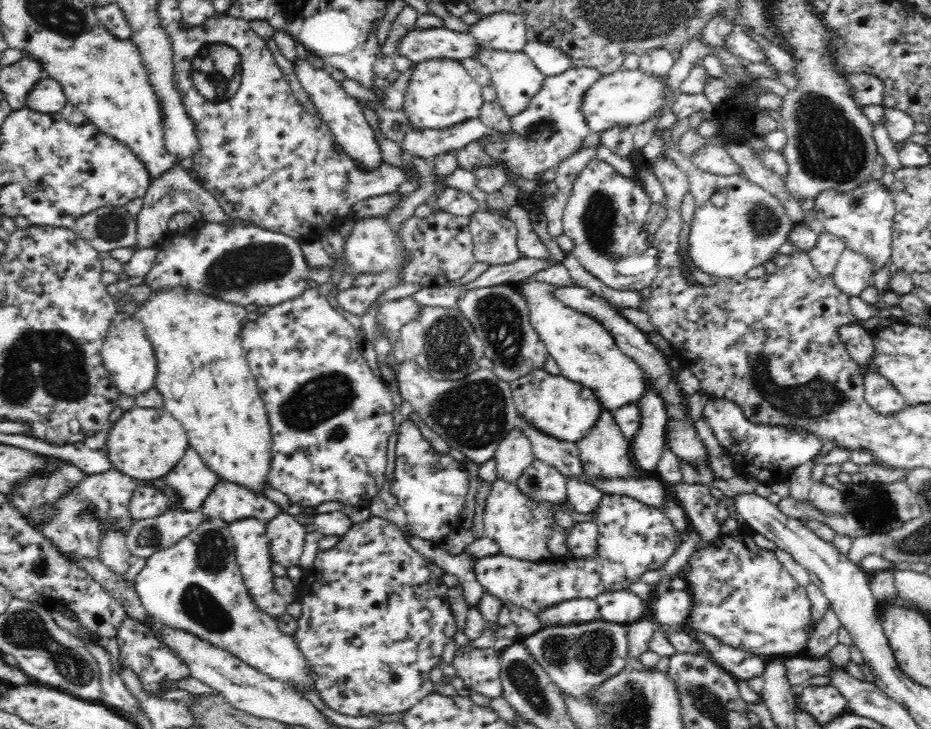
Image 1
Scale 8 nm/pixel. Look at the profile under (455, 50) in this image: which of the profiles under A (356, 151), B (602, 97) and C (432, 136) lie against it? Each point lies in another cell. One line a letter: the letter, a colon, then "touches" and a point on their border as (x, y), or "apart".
A: apart
B: apart
C: apart

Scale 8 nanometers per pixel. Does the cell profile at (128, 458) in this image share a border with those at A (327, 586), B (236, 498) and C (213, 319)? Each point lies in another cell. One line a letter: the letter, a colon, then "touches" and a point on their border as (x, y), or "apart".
A: apart
B: apart
C: touches (180, 423)

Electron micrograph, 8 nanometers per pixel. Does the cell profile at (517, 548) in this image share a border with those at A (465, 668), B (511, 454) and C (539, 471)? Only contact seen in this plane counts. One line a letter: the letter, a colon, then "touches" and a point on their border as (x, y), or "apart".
A: apart
B: touches (506, 479)
C: touches (531, 498)

